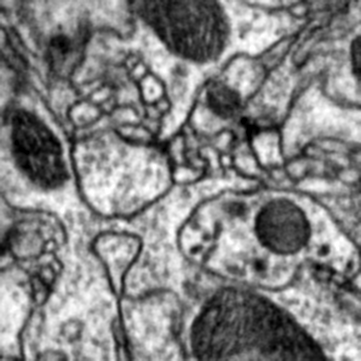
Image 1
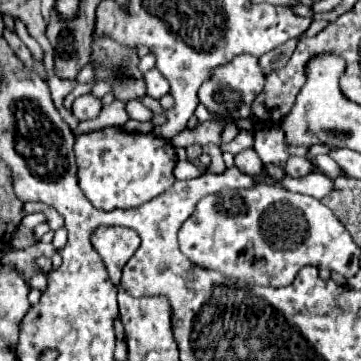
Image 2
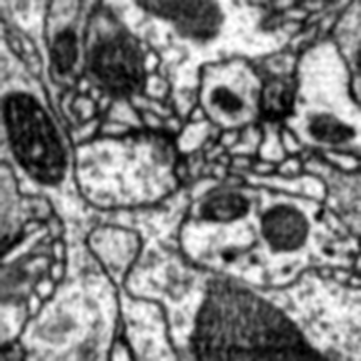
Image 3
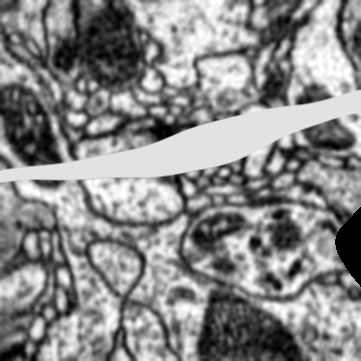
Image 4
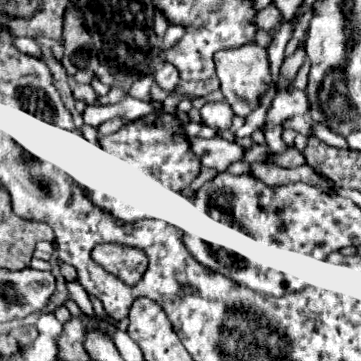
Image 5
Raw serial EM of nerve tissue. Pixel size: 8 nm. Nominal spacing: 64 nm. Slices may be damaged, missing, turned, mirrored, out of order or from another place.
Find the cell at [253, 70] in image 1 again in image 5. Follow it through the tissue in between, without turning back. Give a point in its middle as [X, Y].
[245, 75]

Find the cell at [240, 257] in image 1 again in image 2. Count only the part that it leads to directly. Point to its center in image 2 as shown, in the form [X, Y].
[264, 235]

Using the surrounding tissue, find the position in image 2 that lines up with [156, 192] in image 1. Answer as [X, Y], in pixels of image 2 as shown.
[158, 187]

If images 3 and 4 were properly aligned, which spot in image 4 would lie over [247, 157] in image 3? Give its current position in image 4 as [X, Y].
[250, 175]

